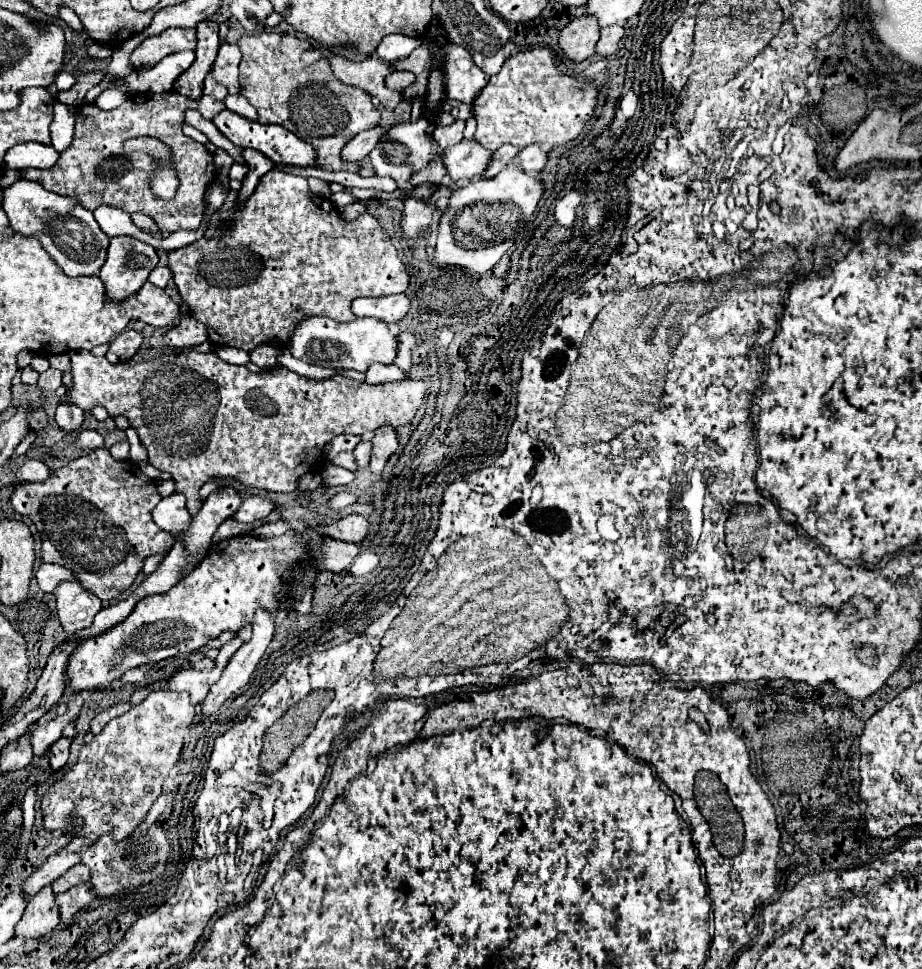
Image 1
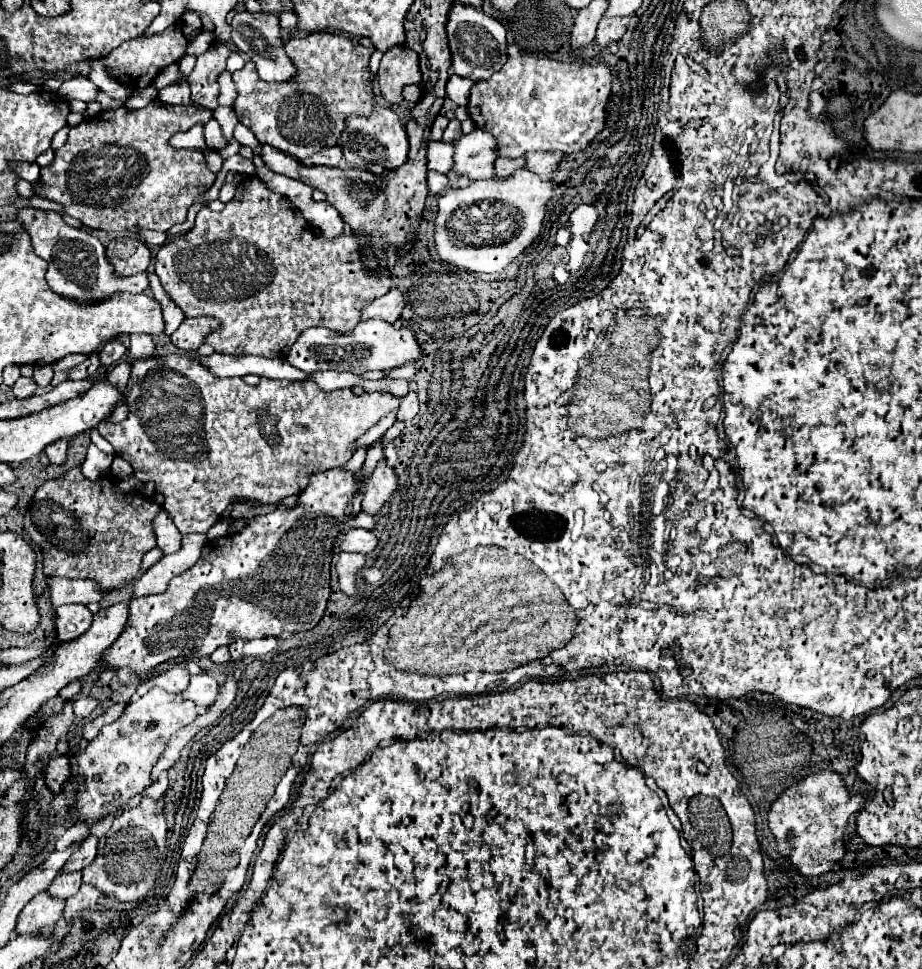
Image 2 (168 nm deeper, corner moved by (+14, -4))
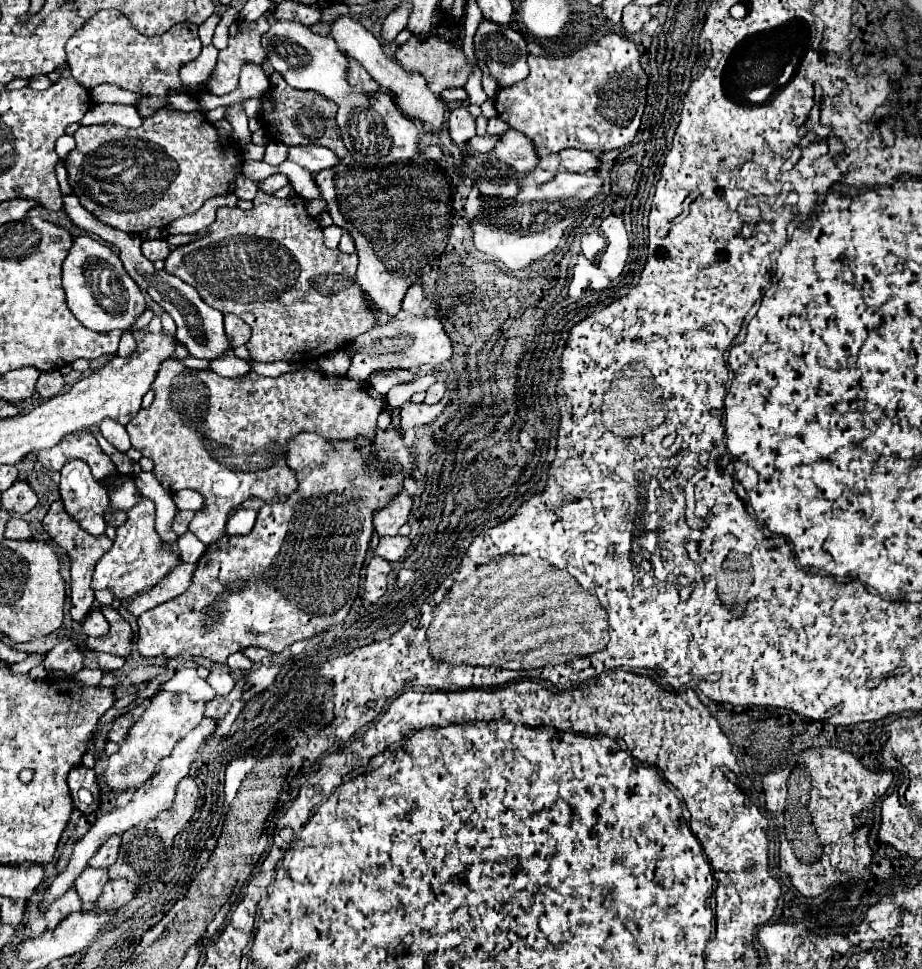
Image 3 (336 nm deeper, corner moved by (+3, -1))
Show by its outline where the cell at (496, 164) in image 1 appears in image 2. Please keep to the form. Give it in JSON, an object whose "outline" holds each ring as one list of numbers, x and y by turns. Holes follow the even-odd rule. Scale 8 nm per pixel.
{"outline":[[498,158,498,164,496,164,496,176,498,178,508,178,512,176,516,170,522,170,526,168,526,160,524,158]]}

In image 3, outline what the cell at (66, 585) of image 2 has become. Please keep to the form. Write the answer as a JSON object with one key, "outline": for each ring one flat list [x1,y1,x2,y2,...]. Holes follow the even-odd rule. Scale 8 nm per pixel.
{"outline":[[141,499,133,509,127,511,127,521,117,527,117,537,113,547,101,557,101,569,95,569,91,589,107,589,115,599,127,599,143,589,157,585,171,567,179,563,179,557,171,549,163,549,163,541,155,531,155,505,149,499]]}

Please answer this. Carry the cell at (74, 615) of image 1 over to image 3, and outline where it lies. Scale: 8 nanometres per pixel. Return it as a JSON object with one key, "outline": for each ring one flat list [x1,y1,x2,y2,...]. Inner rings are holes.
{"outline":[[91,609,85,619,81,621,81,629,85,635,91,635,91,637,101,637,101,635,107,635,109,633,109,623,105,619,105,615,101,613,101,609]]}

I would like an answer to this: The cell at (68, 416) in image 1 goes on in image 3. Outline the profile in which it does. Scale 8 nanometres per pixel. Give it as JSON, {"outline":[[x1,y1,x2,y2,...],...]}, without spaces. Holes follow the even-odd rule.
{"outline":[[67,461,61,469,61,501,67,513,89,533,105,533,105,509,109,507,109,493,99,485,85,461]]}

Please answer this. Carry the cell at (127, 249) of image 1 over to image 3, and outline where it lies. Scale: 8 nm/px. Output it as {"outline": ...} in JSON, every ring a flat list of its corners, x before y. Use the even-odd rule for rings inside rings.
{"outline":[[143,241,141,243,141,253,149,259,149,261,159,261,165,259,169,255,169,245,167,241]]}

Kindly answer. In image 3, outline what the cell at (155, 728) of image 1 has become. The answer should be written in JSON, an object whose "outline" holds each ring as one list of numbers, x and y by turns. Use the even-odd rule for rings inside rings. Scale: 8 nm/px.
{"outline":[[159,691,153,697,151,705,145,709,143,717,139,717,129,727,129,733,121,741,119,751,107,757,107,767,103,771,107,787,113,793,123,793,123,791,139,789,141,785,145,785,145,781,153,777,157,763,173,751,175,743,201,723,203,713,205,713,205,703,191,701,187,693]]}

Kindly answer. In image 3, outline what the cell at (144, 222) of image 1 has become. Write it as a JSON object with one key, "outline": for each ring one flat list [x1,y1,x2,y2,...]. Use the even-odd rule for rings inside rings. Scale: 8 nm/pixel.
{"outline":[[231,193,231,195,223,195,223,197,215,197,215,199,205,201,203,209,199,209,199,211,193,213,191,217,177,219,175,223,169,223,169,225,167,225,167,233,169,233,169,235,181,235,181,233,193,235,193,233,205,231,205,229,211,225,211,221,215,219,215,209,221,207,221,205,235,207,235,205,237,205,237,197]]}

